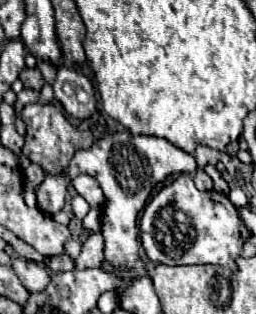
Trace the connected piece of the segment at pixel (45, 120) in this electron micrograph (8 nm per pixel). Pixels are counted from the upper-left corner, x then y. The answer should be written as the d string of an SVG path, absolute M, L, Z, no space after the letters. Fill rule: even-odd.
M47 103L47 105L27 105L21 113L21 119L25 121L26 135L23 145L23 155L27 155L33 163L37 163L39 167L43 167L43 171L47 175L59 175L67 171L67 165L71 161L71 157L79 151L79 149L89 149L93 145L93 133L91 131L77 131L65 117L61 105L57 103Z

